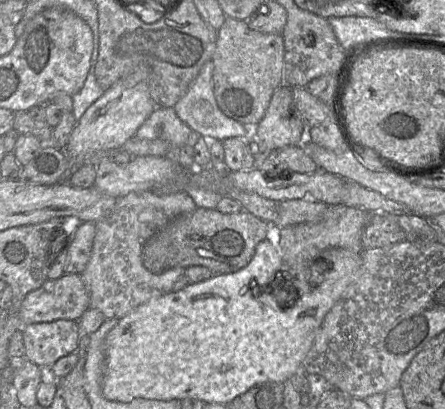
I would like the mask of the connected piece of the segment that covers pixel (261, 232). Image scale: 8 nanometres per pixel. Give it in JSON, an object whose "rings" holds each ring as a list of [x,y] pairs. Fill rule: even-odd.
{"rings":[[[196,208],[192,213],[175,218],[149,239],[142,250],[142,262],[153,274],[191,266],[204,266],[214,275],[230,274],[246,267],[258,243],[274,233],[271,224],[245,210],[224,214],[216,209]]]}

